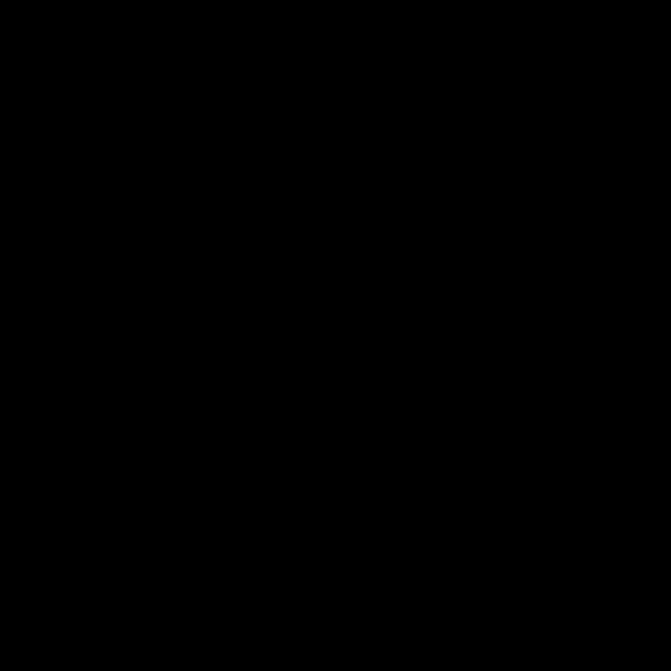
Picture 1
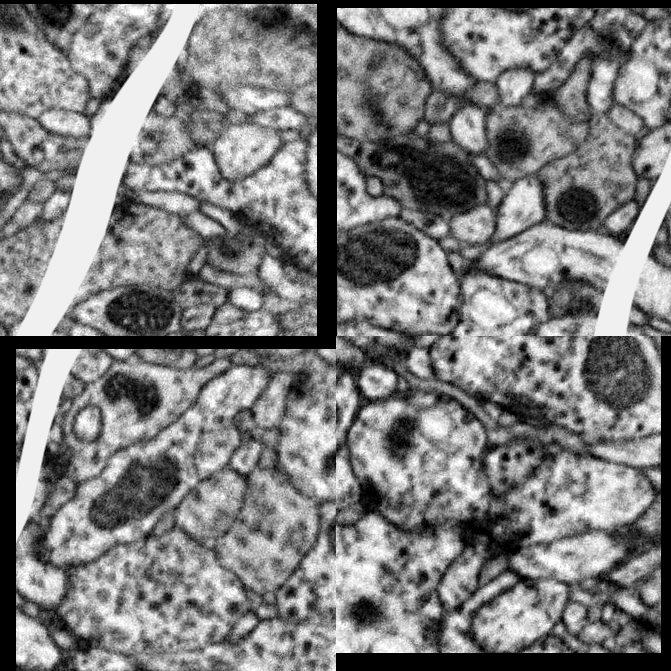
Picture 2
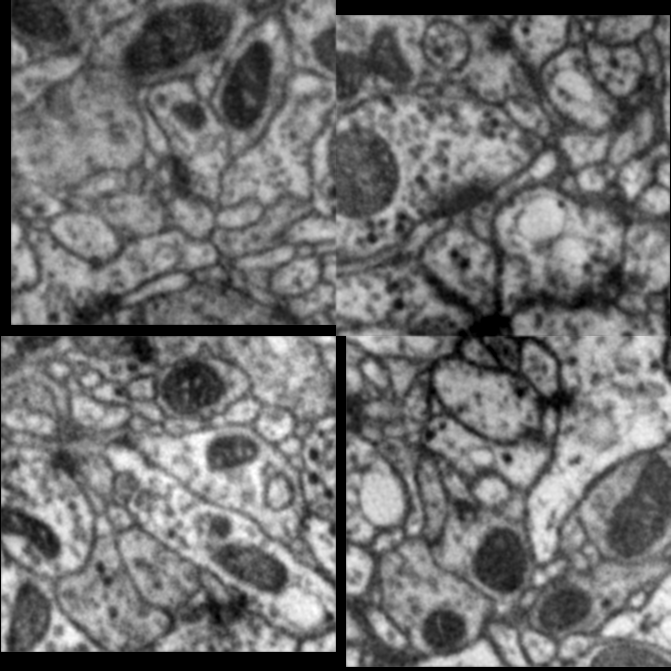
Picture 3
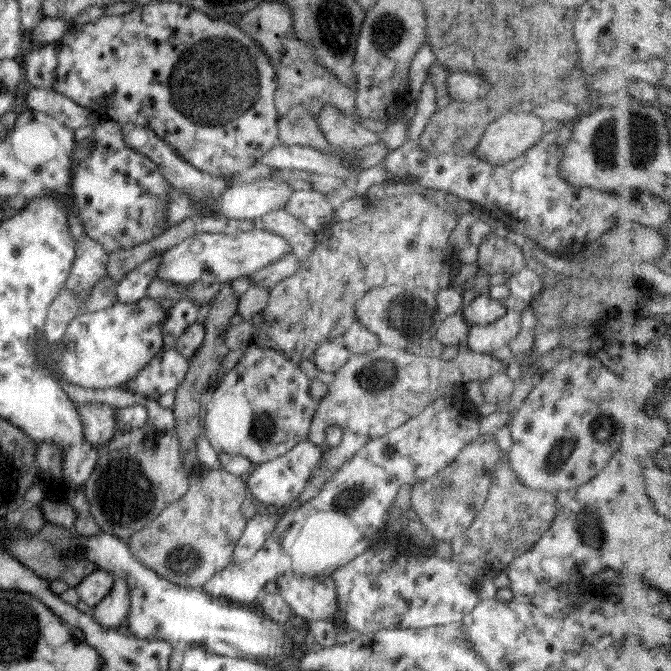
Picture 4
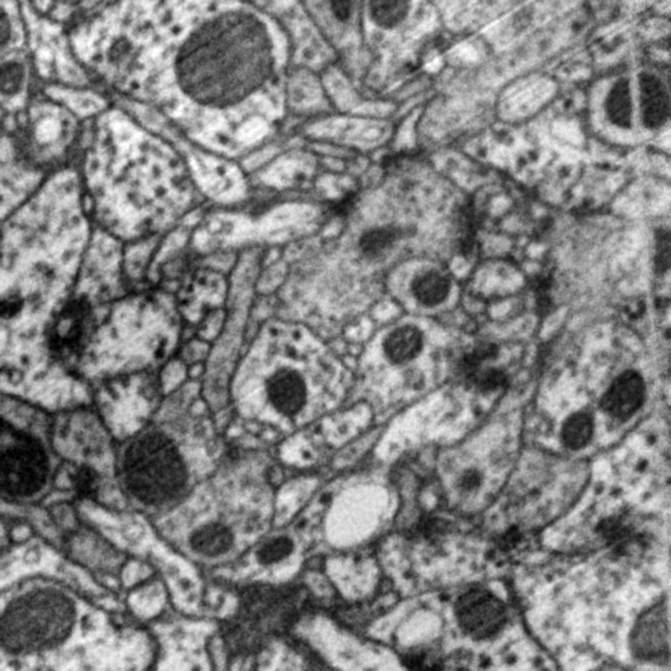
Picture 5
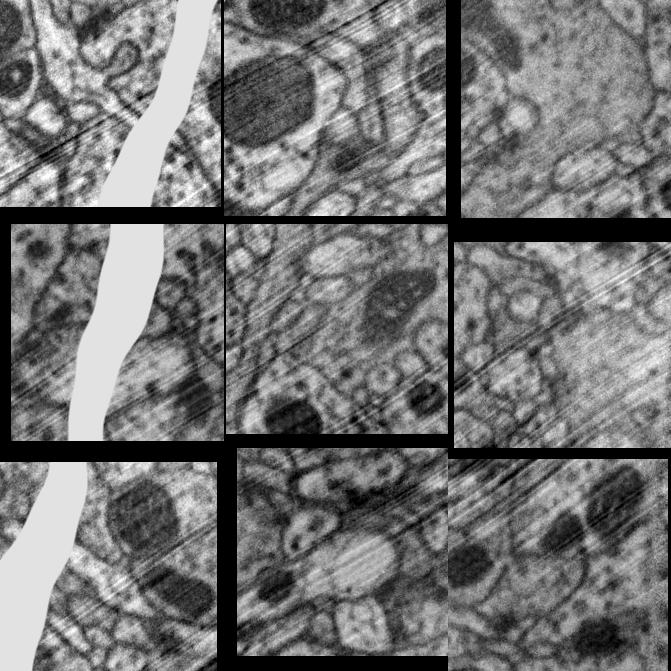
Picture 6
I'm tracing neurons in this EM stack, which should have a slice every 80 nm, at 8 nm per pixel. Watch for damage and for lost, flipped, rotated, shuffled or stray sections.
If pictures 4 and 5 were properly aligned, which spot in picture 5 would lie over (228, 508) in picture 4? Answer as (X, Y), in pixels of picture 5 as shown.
(260, 484)

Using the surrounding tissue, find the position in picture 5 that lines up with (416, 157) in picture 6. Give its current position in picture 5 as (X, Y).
(379, 100)

